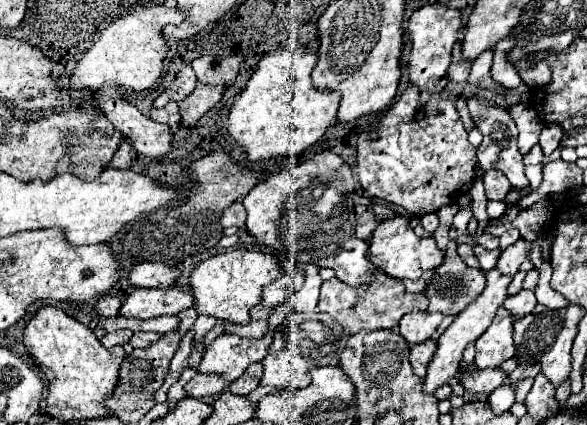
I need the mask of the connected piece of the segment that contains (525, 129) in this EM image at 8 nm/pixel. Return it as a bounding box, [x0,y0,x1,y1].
[510,103,544,155]

